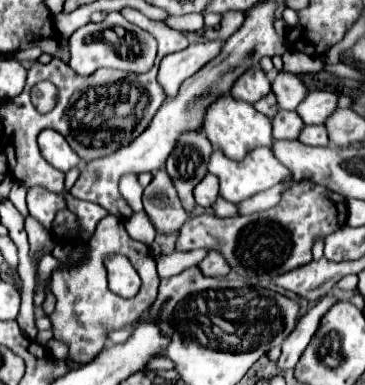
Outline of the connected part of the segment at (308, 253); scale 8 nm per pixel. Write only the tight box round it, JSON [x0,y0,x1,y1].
[176,176,348,280]

